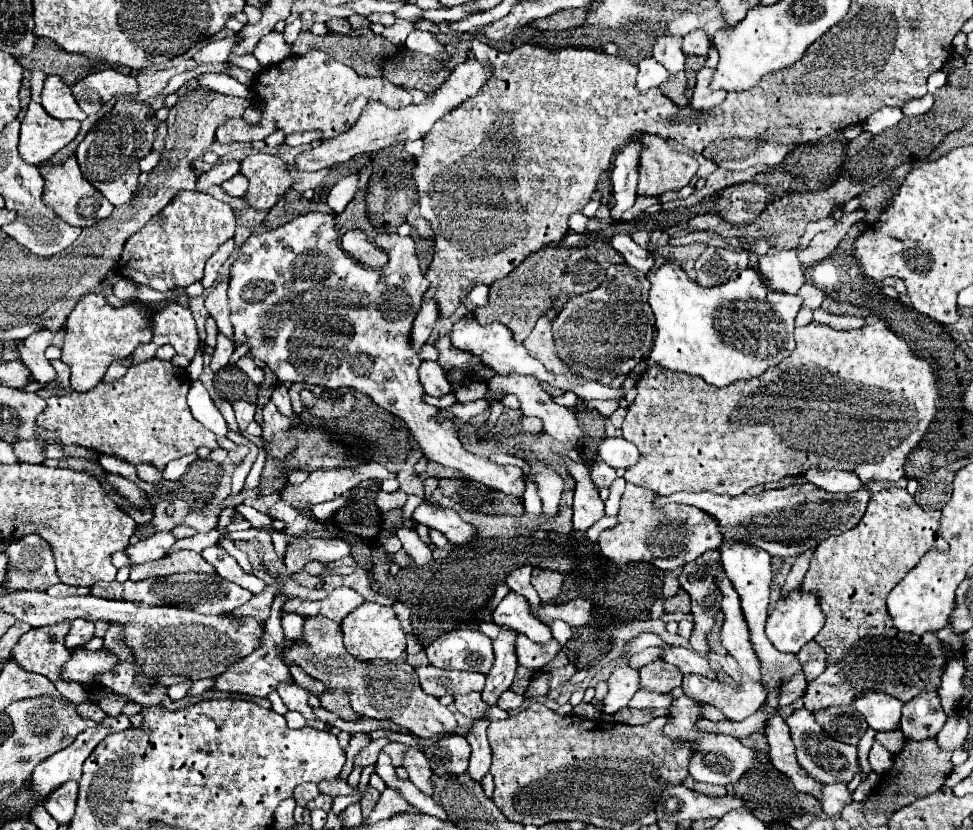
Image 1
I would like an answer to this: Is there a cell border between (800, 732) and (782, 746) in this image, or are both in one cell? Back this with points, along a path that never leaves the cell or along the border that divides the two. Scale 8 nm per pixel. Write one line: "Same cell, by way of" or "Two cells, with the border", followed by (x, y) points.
Two cells, with the border (785, 719), (796, 748), (799, 764), (824, 785)

